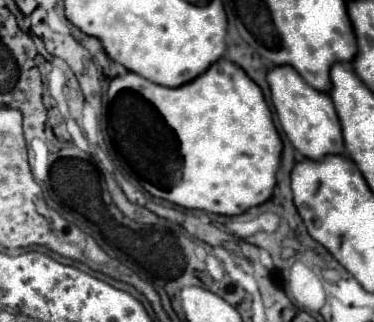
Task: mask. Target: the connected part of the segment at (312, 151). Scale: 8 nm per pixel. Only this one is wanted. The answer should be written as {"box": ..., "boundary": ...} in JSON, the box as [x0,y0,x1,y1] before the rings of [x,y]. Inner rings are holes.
{"box":[267,65,345,161],"boundary":[[[289,65],[275,67],[273,71],[269,71],[267,81],[269,81],[269,87],[271,87],[271,101],[275,105],[279,123],[281,123],[285,135],[289,137],[291,145],[305,159],[319,161],[319,157],[325,157],[325,155],[331,155],[331,153],[335,153],[335,155],[345,153],[339,117],[337,117],[333,101],[327,93],[311,89],[311,85],[307,85],[299,77],[299,73]]]}

